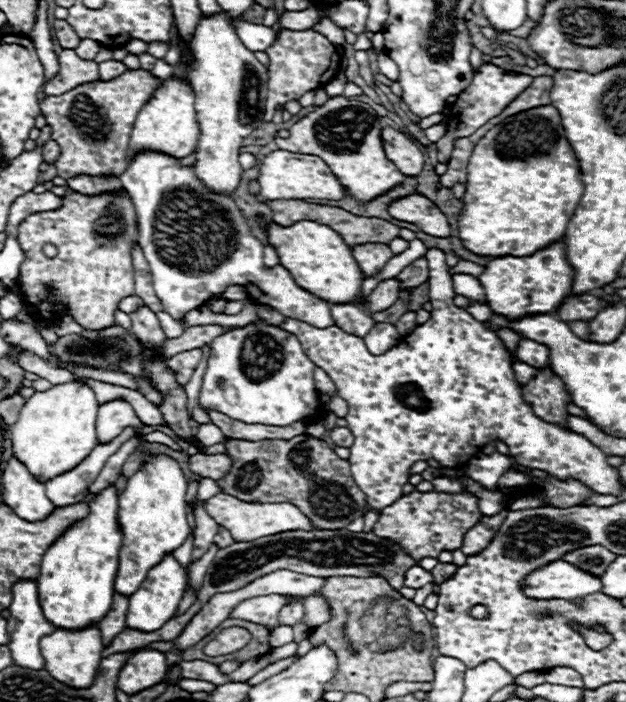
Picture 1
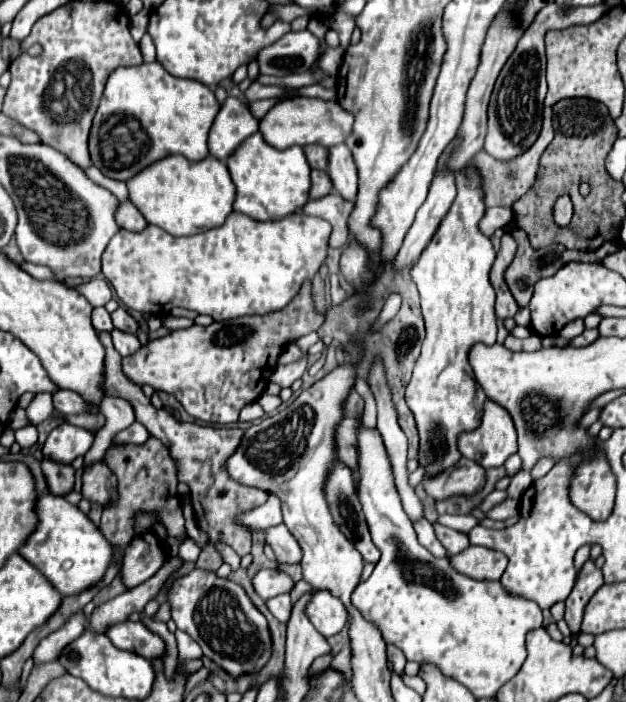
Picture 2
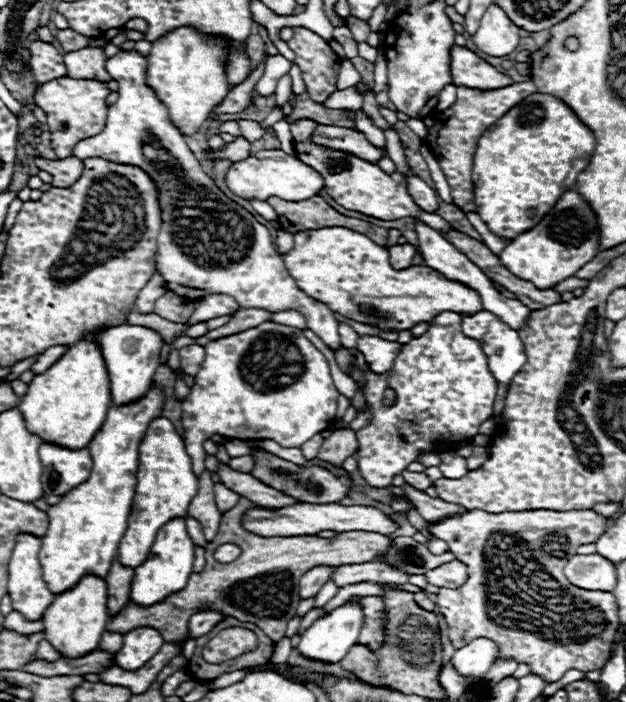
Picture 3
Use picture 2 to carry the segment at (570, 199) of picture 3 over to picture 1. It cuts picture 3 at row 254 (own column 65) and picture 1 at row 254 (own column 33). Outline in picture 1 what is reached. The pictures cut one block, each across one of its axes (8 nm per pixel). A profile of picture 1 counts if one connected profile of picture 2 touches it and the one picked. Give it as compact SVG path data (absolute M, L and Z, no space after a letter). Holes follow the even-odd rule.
M558 240L532 256L494 258L486 264L484 274L478 276L490 310L510 320L520 320L532 314L550 314L556 310L572 290L572 266L564 254L564 240Z

